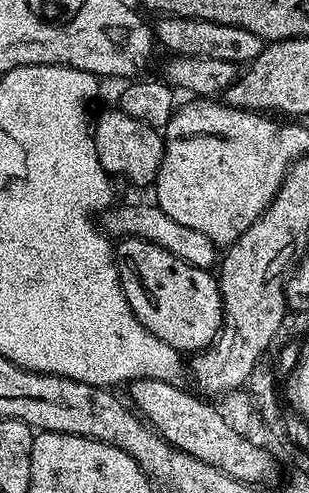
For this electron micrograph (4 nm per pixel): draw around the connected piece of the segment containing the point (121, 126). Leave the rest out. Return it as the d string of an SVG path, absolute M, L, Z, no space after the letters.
M114 106L99 116L97 113L92 129L100 166L104 166L104 170L109 172L111 177L127 176L132 183L146 189L153 185L164 158L164 136L159 129L144 122L136 122L136 118L124 114Z

